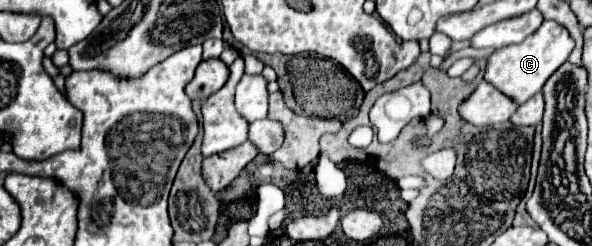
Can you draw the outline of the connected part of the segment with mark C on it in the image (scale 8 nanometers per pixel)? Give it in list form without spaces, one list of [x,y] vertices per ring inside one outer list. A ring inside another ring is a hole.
[[[543,21],[543,25],[523,43],[509,45],[491,53],[491,57],[487,59],[485,81],[495,85],[495,89],[499,89],[503,95],[511,97],[517,105],[521,105],[543,89],[545,81],[567,61],[573,47],[575,41],[569,37],[569,31],[563,25],[555,21]]]

